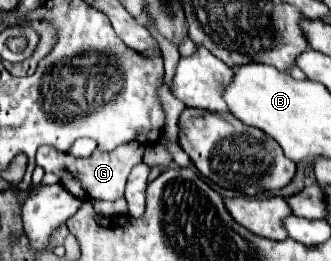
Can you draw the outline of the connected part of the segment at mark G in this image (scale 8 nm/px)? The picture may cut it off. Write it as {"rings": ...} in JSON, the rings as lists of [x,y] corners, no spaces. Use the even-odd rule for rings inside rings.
{"rings":[[[127,142],[117,146],[113,152],[101,152],[95,150],[89,158],[73,158],[69,154],[61,154],[55,148],[43,146],[37,152],[37,166],[43,166],[45,172],[55,172],[61,180],[65,180],[65,188],[69,192],[73,192],[73,196],[79,196],[81,200],[93,200],[93,198],[101,198],[101,200],[119,200],[123,198],[125,192],[125,182],[127,176],[131,172],[131,168],[139,162],[143,162],[143,150],[145,146],[139,142]]]}

